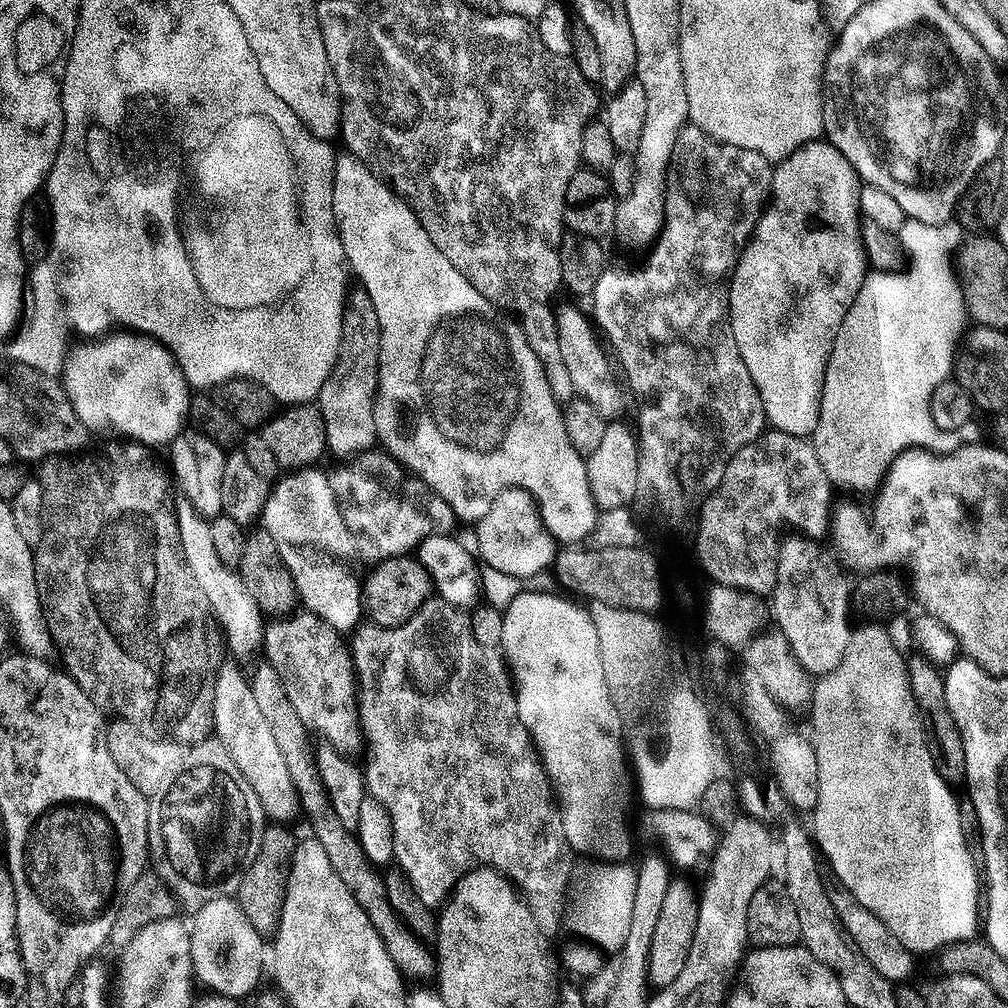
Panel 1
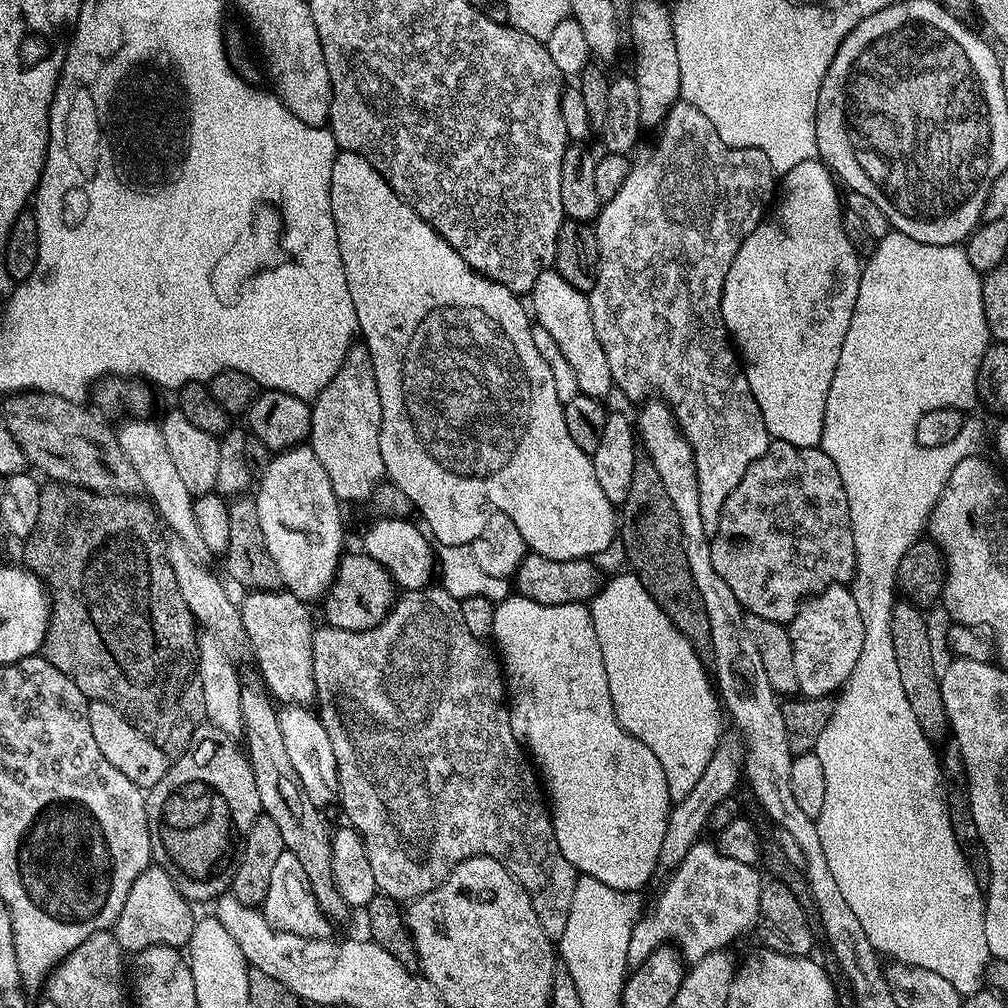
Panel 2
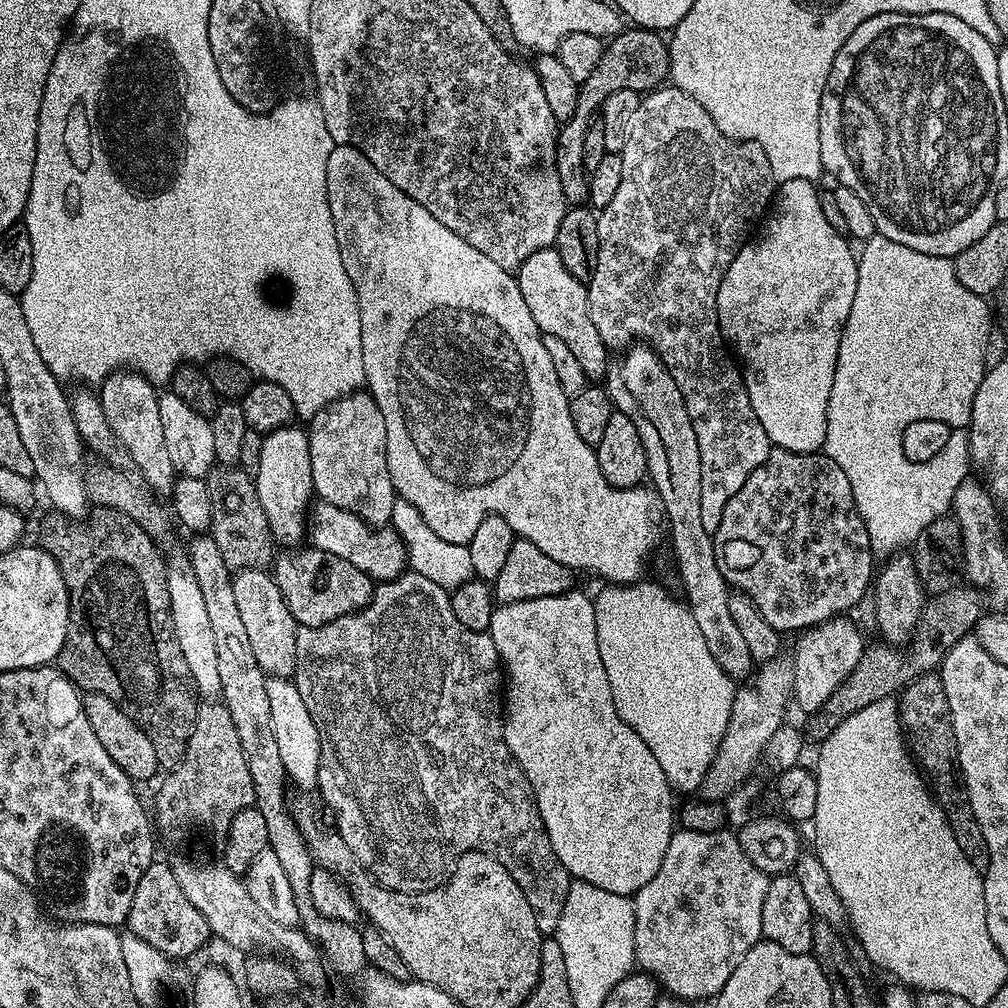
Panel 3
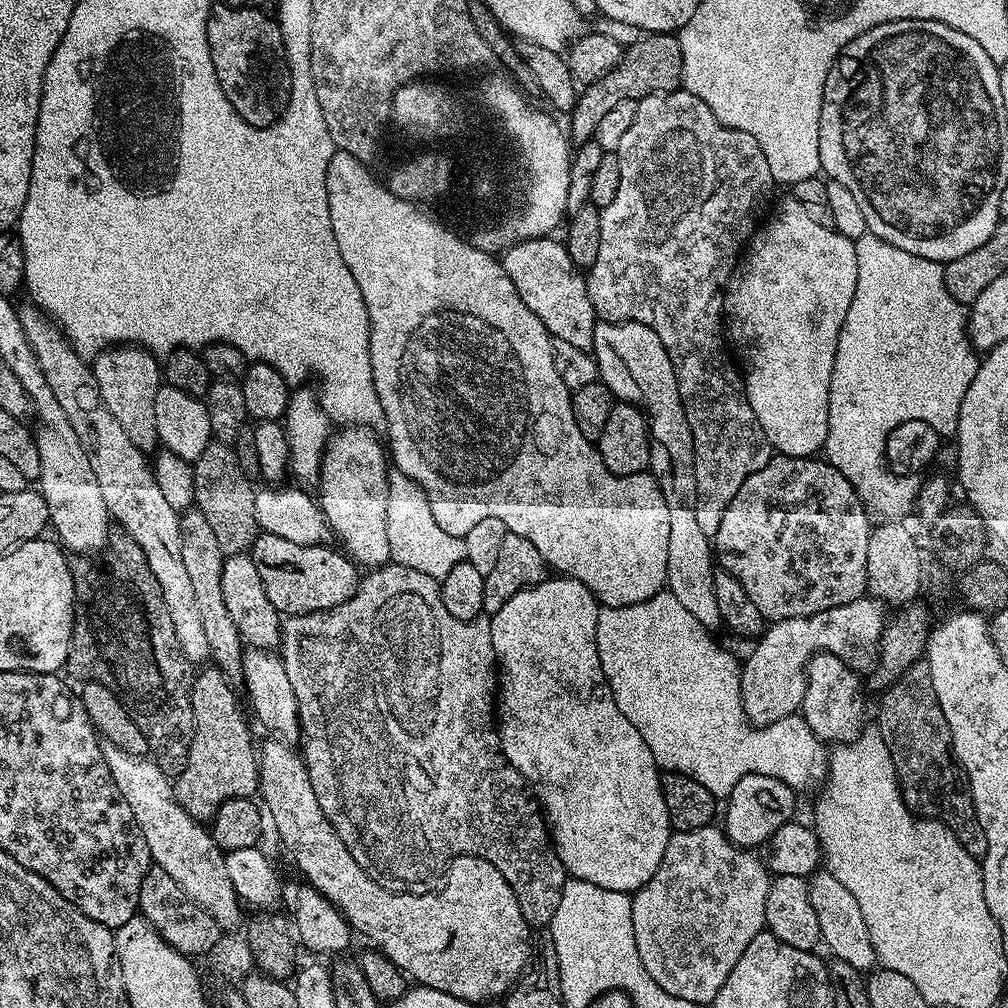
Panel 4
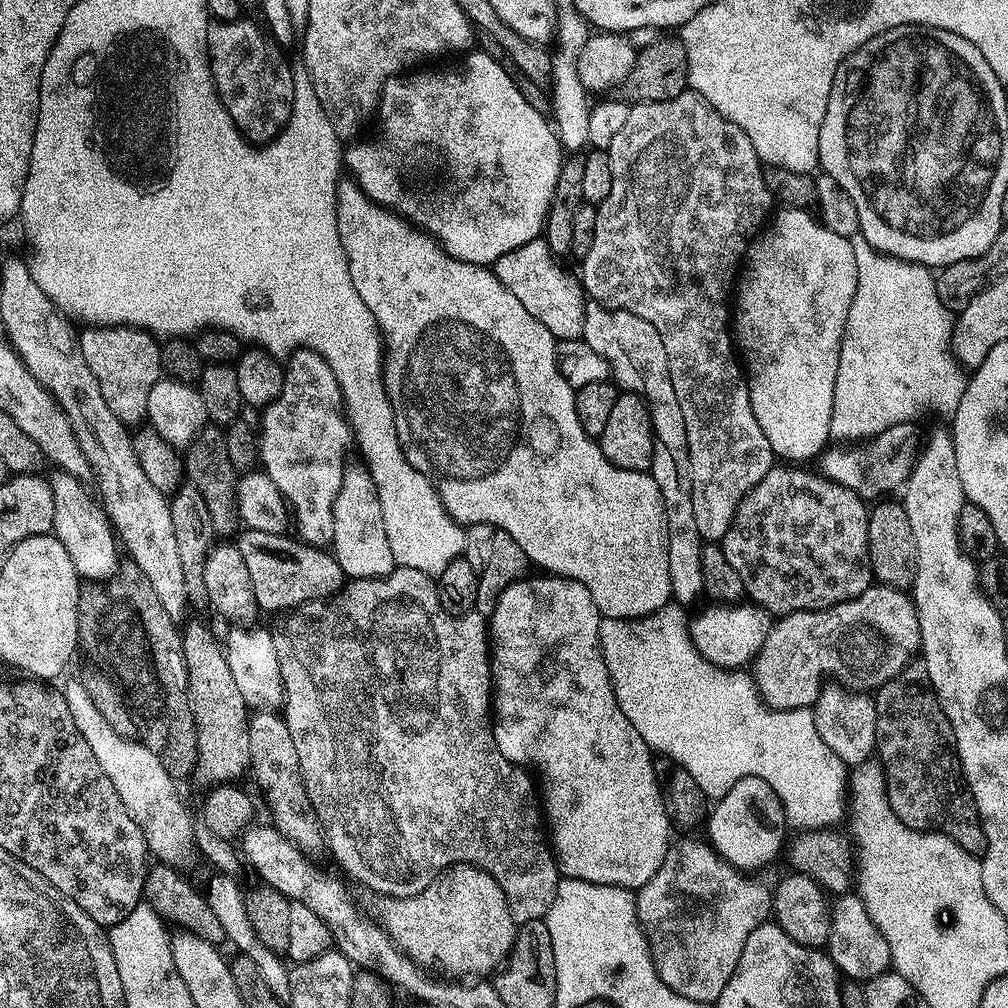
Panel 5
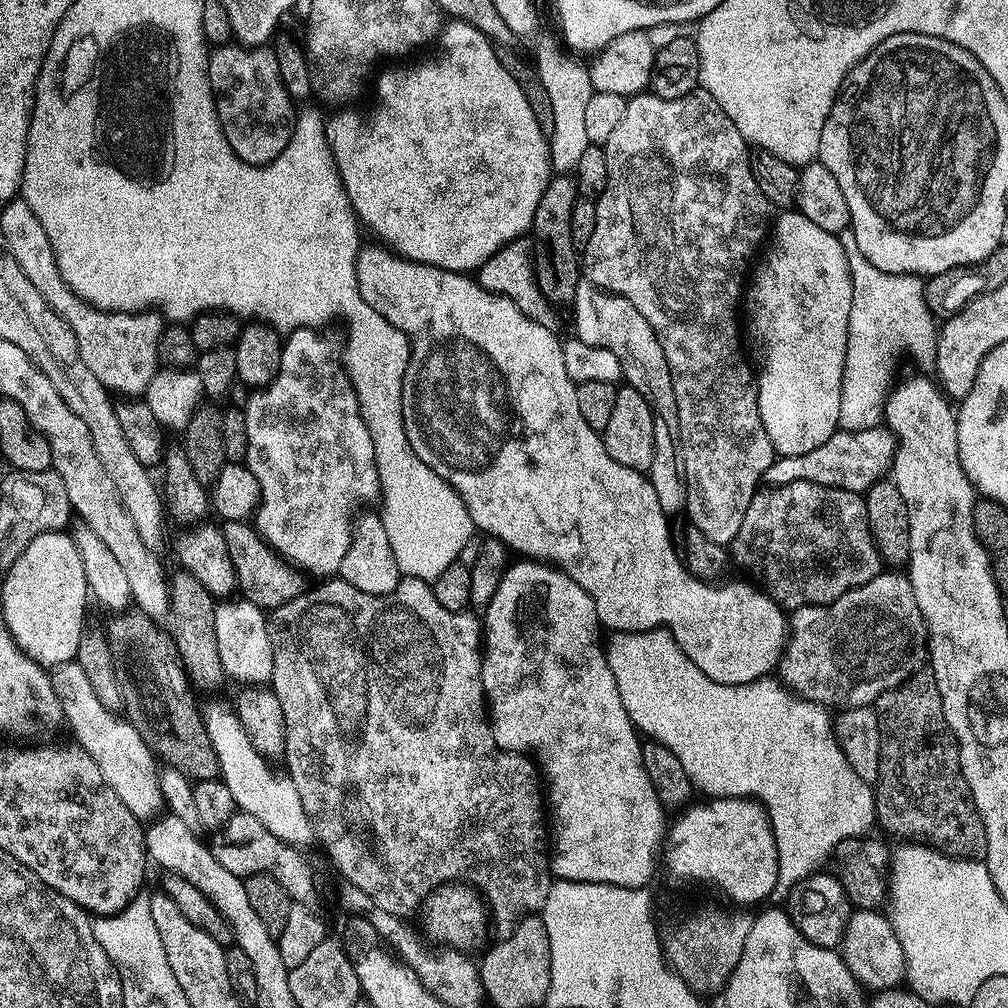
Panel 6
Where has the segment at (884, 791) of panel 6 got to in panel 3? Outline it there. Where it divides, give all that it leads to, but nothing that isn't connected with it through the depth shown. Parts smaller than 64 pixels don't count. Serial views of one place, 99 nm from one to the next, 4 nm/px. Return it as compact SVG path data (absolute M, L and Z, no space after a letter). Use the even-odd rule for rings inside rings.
M939 675L917 676L915 680L911 680L899 693L898 711L900 727L908 739L906 747L918 761L919 771L944 812L958 846L962 846L962 854L966 854L968 861L976 868L987 869L986 838L974 818L974 810L968 801L968 790L964 787L964 775L960 773L960 759L956 753L952 717L948 715L946 690Z

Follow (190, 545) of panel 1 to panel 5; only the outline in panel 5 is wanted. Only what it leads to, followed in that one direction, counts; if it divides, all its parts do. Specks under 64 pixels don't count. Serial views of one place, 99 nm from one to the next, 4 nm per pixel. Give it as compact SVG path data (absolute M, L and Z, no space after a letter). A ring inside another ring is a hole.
M109 324L107 326L88 326L79 333L82 358L86 358L86 366L90 366L94 378L98 378L98 386L102 386L102 398L106 398L106 406L114 410L114 414L126 426L136 426L147 417L146 402L150 398L150 390L162 379L160 366L161 341L153 333L142 328L130 328L126 324Z

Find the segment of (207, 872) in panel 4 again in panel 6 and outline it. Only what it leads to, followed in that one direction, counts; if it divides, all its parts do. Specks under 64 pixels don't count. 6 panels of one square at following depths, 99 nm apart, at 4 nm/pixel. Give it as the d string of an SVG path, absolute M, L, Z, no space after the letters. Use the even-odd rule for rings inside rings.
M57 664L51 669L50 675L54 694L60 699L66 728L76 735L75 743L86 754L90 754L90 758L94 758L110 790L114 790L114 794L122 798L130 814L137 818L159 813L159 808L164 804L164 795L160 792L158 768L157 765L152 765L154 754L149 751L138 730L123 715L106 710L106 706L98 702L98 694L94 694L80 664Z

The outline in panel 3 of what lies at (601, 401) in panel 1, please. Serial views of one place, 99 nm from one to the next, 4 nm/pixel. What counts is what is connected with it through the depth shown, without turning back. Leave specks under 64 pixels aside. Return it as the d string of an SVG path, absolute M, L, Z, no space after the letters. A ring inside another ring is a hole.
M555 247L543 248L530 254L530 258L526 258L526 262L522 262L518 270L518 279L522 298L526 298L526 306L541 333L544 336L562 338L562 342L566 342L578 366L582 366L585 381L603 381L608 375L610 350L602 342L594 321L590 318L585 281L574 278L574 274L570 274L570 270L562 266L562 258L558 258Z

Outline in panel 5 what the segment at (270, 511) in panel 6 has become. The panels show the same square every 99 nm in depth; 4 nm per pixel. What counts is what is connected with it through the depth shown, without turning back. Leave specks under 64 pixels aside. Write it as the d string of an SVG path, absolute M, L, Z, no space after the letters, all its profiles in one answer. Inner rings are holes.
M297 348L287 357L282 382L282 394L274 398L262 409L264 416L258 423L258 443L260 445L259 467L274 482L290 509L291 519L295 522L295 535L308 546L328 546L332 542L332 501L337 485L331 484L324 476L316 473L316 452L328 452L332 444L344 444L353 439L352 429L344 411L344 396L340 393L338 378L334 378L334 370L312 348Z

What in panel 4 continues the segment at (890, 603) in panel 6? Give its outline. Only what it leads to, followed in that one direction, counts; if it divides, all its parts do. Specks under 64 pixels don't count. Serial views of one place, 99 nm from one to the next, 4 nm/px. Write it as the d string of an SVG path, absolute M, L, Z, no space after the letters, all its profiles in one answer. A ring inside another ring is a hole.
M865 594L854 602L834 606L813 616L775 621L753 643L757 644L753 646L752 653L742 660L740 693L744 717L749 724L765 728L800 712L808 685L808 662L817 652L834 654L857 673L867 673L877 659L880 639L886 627L884 608L881 601Z

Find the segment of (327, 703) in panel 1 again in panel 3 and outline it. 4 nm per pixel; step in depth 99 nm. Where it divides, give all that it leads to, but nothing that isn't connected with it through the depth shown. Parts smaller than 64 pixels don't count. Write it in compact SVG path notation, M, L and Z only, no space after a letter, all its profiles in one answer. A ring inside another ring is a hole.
M244 568L233 575L232 586L234 603L238 606L238 615L245 626L246 638L250 638L250 650L254 650L258 666L268 676L291 677L296 671L298 625L271 575L262 568Z

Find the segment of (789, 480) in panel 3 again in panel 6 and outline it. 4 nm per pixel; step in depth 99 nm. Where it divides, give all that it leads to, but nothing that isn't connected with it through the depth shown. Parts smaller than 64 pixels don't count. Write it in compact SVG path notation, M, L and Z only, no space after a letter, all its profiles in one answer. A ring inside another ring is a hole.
M795 480L757 491L750 502L750 510L746 510L746 518L742 518L738 534L732 540L730 556L753 576L749 577L775 604L785 610L834 602L850 589L870 582L870 578L882 571L880 552L868 525L863 495L809 480Z

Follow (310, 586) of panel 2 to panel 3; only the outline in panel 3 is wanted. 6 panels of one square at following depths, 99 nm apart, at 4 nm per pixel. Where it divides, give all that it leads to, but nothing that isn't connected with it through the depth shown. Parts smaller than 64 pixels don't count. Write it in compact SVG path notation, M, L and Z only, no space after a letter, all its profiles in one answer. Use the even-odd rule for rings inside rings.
M296 427L279 428L264 436L258 474L254 477L258 502L262 502L262 510L266 510L272 539L279 543L281 540L284 546L296 546L303 541L300 540L303 536L305 539L306 532L300 529L300 519L303 516L305 519L306 509L314 500L308 435L305 429Z

